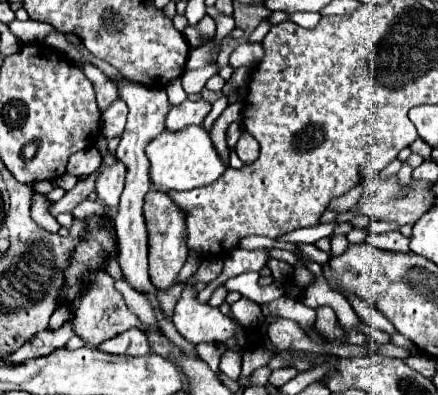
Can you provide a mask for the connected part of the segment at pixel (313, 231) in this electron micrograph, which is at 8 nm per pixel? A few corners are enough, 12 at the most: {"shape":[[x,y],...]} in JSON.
{"shape":[[336,223],[312,225],[278,237],[282,243],[314,243],[328,237]]}

